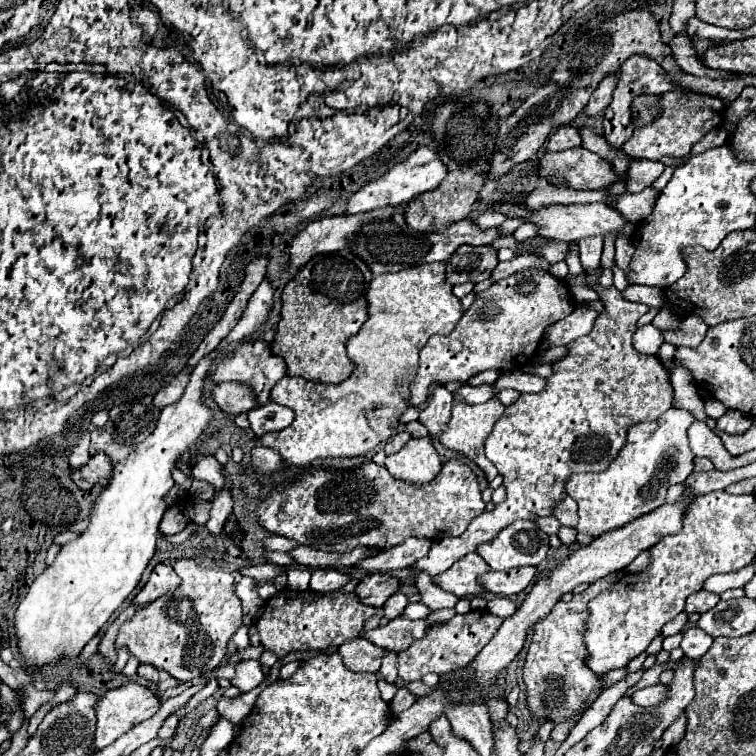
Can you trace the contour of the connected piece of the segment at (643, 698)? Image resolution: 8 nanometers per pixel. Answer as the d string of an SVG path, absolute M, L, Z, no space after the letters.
M654 684L648 688L642 688L632 694L632 702L638 706L658 706L658 702L664 702L668 694L668 686Z

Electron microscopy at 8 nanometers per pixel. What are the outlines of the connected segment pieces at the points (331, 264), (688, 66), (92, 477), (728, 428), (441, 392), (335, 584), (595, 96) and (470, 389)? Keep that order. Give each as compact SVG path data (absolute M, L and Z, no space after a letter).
M350 250L312 258L282 292L282 318L272 344L272 352L288 364L288 376L302 376L314 382L338 384L354 372L354 362L346 354L346 342L358 334L368 318L366 286L372 270Z
M687 35L676 36L669 44L672 55L676 63L684 70L684 72L698 76L710 77L713 79L734 79L736 73L724 70L714 70L703 66L695 57L694 43Z
M98 452L96 456L90 458L90 462L80 468L80 470L72 470L72 480L82 488L82 490L88 490L88 488L94 488L100 480L110 480L110 474L112 474L112 460L106 458L106 454Z
M726 410L726 414L716 420L716 430L726 432L730 436L740 436L750 426L752 426L752 420L746 414L738 412L738 410Z
M438 386L430 396L428 406L420 412L418 418L428 428L430 438L442 436L442 430L446 430L446 422L450 420L450 408L452 408L452 394L444 386Z
M314 570L312 572L312 580L310 580L310 588L314 592L332 592L338 590L342 586L346 586L350 582L350 574L348 572L340 572L340 570Z
M606 76L600 84L598 84L596 90L594 90L592 96L590 96L590 102L588 106L584 108L584 114L586 116L596 116L600 114L602 110L606 110L606 106L610 104L610 98L612 98L612 92L616 88L616 82L618 82L618 76Z
M482 384L482 386L460 386L454 396L460 396L466 404L482 404L486 400L492 398L492 386L490 384Z

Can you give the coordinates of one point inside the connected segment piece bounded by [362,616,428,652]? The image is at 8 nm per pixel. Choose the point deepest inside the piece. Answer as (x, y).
(398, 634)

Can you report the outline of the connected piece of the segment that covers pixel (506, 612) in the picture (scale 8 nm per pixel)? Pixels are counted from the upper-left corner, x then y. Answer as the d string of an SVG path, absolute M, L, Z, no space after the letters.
M498 596L494 600L488 602L488 612L494 614L494 616L500 616L500 618L508 618L510 614L514 614L516 610L516 602L510 600L510 598L504 598L504 596Z

